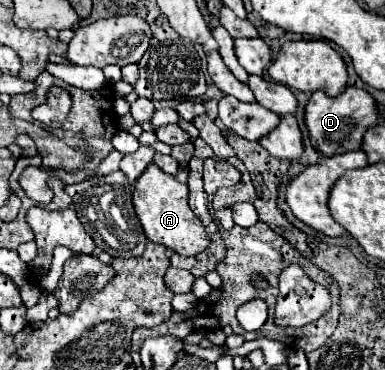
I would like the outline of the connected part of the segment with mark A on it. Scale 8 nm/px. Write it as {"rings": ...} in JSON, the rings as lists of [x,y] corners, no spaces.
{"rings":[[[148,165],[142,177],[134,183],[134,209],[142,223],[146,237],[154,243],[160,243],[178,255],[198,255],[200,251],[208,249],[210,237],[202,227],[200,219],[188,207],[188,187],[178,183],[174,175],[160,171],[156,165]]]}

